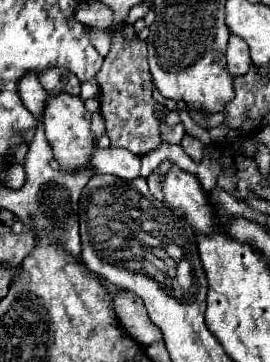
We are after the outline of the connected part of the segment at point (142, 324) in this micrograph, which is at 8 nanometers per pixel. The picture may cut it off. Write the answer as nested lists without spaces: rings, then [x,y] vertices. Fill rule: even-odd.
[[[121,290],[115,296],[115,312],[119,316],[119,322],[123,322],[123,326],[131,334],[131,338],[139,344],[149,346],[157,340],[163,340],[159,328],[149,320],[143,300],[139,300],[139,296],[131,294],[129,290]]]

